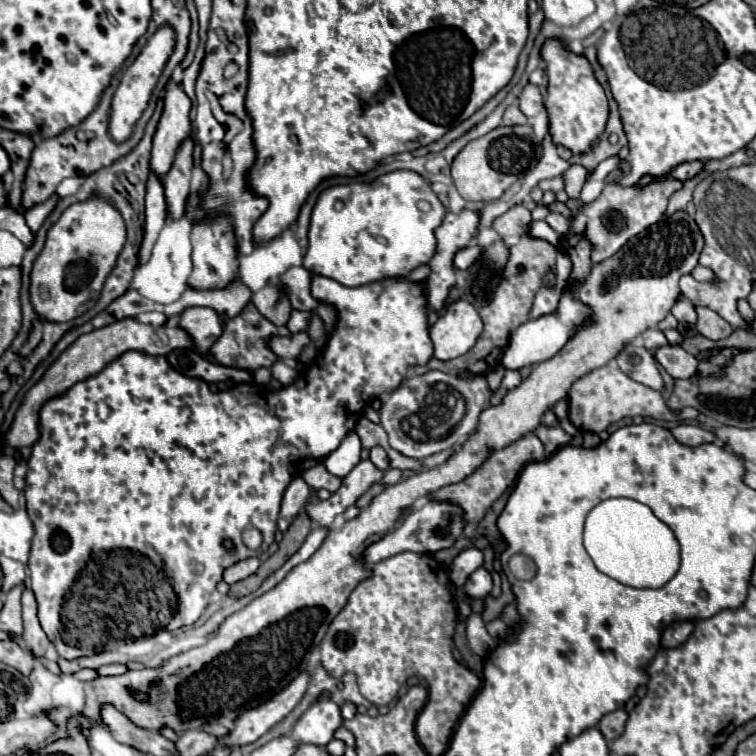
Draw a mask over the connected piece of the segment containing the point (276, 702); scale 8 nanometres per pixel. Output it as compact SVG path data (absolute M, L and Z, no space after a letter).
M303 671L301 675L297 675L297 679L293 679L293 683L289 683L289 687L285 687L285 691L279 691L277 695L273 695L273 699L267 699L265 703L241 713L235 721L235 727L229 729L229 733L223 737L223 745L235 749L249 745L265 735L275 723L285 719L297 707L307 691L309 679L311 673Z

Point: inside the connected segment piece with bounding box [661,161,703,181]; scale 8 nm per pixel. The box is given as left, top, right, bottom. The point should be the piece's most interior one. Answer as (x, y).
(683, 171)

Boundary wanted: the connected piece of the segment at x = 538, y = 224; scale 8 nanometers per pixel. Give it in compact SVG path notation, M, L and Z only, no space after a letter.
M531 221L529 223L529 237L533 239L545 239L553 245L561 245L563 243L563 235L559 235L557 231L553 231L547 221Z

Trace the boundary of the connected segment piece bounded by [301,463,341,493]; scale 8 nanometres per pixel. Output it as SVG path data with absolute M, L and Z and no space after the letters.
M321 463L315 465L315 467L311 467L311 469L307 469L301 477L305 479L305 483L307 483L311 489L321 489L321 487L325 487L327 491L335 493L335 491L341 487L341 479L329 475L327 469L321 467Z

